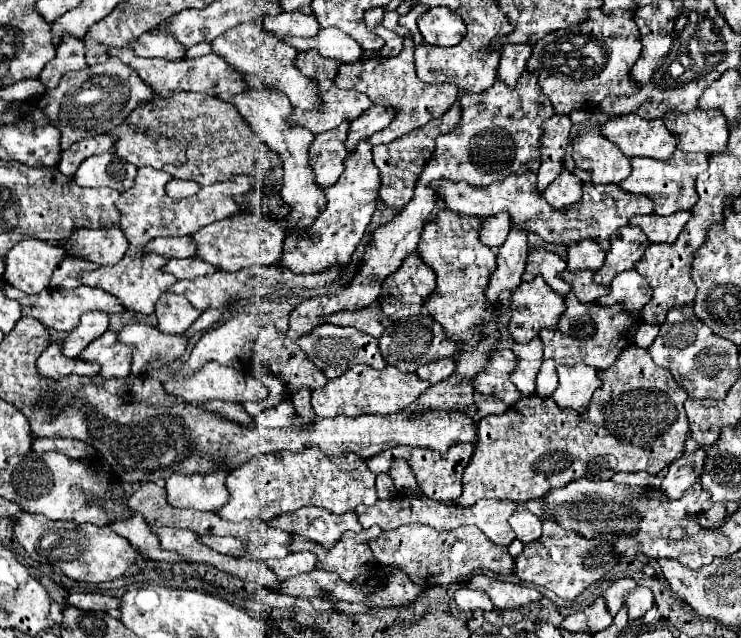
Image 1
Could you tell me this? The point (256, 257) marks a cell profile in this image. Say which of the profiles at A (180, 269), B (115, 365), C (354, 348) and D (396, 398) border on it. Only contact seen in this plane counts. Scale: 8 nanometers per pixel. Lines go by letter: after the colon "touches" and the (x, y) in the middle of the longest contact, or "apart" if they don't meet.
A: touches (207, 262)
B: apart
C: apart
D: apart

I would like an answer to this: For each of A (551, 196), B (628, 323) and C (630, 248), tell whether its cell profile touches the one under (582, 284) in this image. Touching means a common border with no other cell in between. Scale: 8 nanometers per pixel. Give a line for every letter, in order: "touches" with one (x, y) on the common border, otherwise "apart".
A: apart
B: touches (580, 300)
C: touches (599, 283)

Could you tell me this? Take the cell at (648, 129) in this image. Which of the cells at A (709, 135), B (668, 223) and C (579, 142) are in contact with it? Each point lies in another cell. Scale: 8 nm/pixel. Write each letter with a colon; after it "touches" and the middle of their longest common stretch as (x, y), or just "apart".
A: touches (670, 131)
B: apart
C: touches (614, 142)

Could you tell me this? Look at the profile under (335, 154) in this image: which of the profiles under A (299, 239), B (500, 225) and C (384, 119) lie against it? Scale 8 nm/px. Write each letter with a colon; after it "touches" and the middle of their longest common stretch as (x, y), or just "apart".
A: touches (340, 174)
B: apart
C: touches (346, 137)

